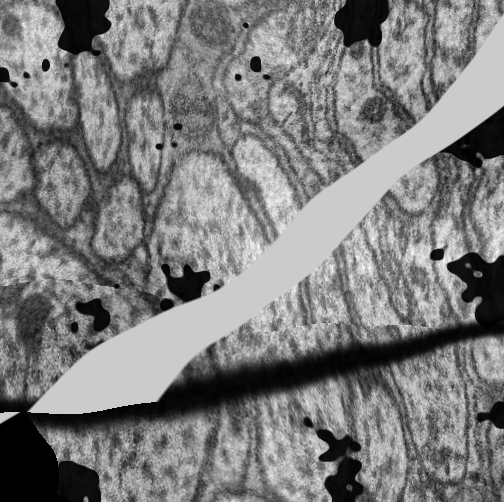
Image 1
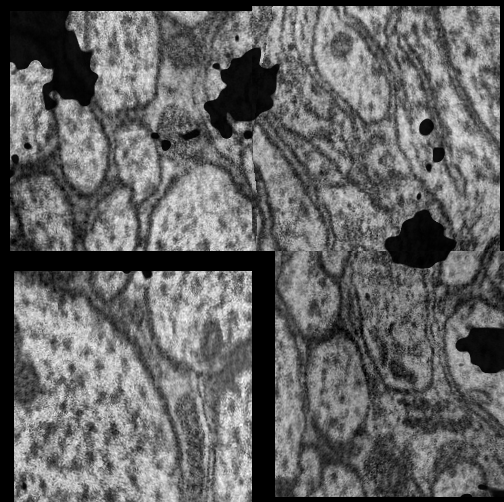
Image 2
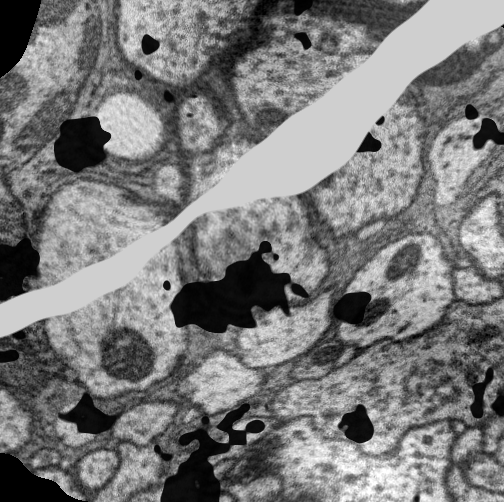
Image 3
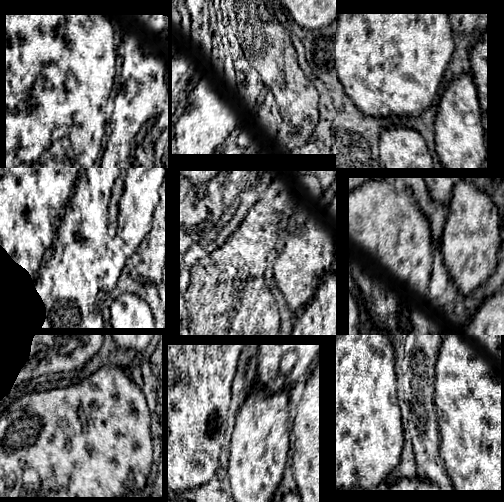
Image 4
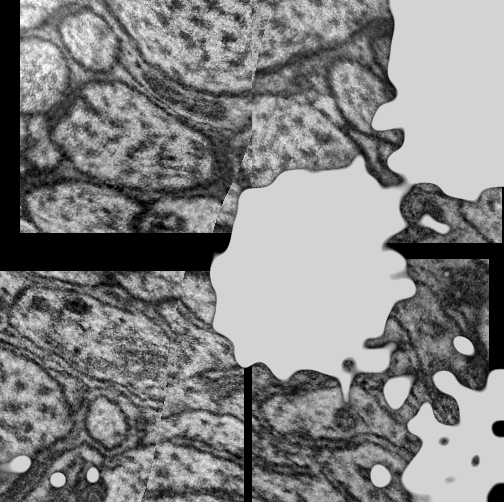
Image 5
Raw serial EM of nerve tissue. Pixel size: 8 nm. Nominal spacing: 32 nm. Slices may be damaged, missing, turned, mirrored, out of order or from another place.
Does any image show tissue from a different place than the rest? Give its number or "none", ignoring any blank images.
3

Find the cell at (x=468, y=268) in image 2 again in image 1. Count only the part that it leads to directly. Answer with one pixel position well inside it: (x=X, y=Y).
(x=493, y=354)

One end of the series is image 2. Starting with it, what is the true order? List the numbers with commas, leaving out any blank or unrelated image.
2, 5, 4, 1

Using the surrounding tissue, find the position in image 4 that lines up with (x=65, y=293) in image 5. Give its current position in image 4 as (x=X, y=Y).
(x=219, y=441)

